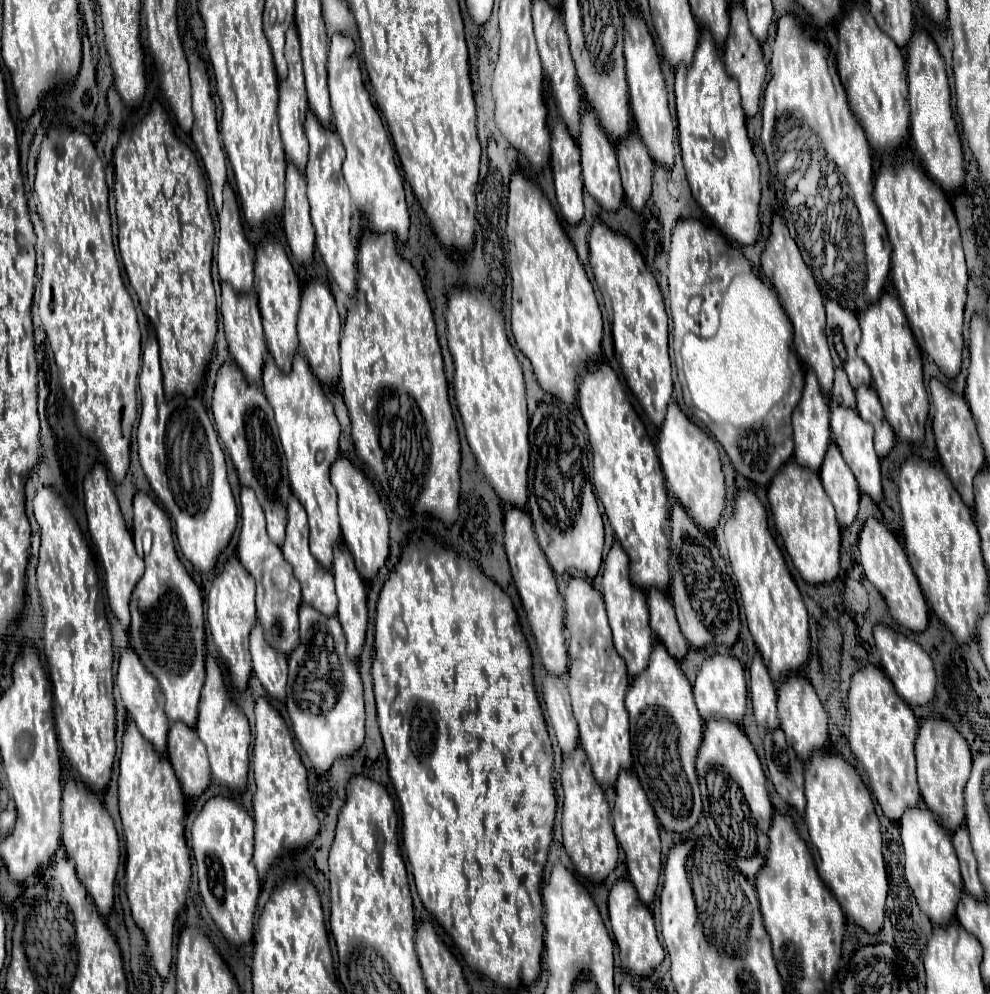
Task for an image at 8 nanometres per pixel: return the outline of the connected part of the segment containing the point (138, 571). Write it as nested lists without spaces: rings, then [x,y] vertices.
[[[98,462],[90,474],[86,476],[83,483],[84,496],[86,496],[86,514],[88,514],[88,530],[92,536],[92,542],[98,550],[102,568],[104,568],[104,586],[106,586],[106,598],[116,614],[116,618],[124,624],[124,628],[130,626],[130,610],[128,610],[128,600],[130,594],[136,586],[136,582],[144,574],[144,560],[136,554],[132,534],[124,522],[118,498],[108,482],[108,472],[106,468]]]

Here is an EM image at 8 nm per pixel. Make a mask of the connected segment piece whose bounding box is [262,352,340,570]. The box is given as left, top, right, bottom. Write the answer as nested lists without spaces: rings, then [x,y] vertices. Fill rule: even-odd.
[[[298,352],[294,356],[292,372],[284,374],[278,370],[272,356],[264,360],[262,372],[262,388],[264,394],[274,408],[276,424],[280,432],[280,440],[284,446],[286,462],[288,462],[288,478],[294,496],[302,502],[310,520],[310,550],[314,558],[326,568],[332,568],[332,550],[336,542],[340,542],[340,524],[338,524],[338,500],[336,490],[330,484],[330,466],[340,456],[338,438],[340,424],[334,414],[330,400],[324,396],[322,384],[312,374],[306,358]]]

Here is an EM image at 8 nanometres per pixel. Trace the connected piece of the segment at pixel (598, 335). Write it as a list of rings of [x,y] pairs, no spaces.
[[[514,172],[510,180],[506,232],[512,274],[512,334],[520,352],[532,362],[540,386],[572,406],[578,368],[596,358],[602,342],[602,314],[594,288],[542,188],[522,172]]]

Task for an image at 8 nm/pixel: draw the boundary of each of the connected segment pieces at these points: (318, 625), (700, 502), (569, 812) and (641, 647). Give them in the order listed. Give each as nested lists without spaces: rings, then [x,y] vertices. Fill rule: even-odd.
[[[302,604],[300,606],[300,644],[290,654],[288,668],[290,668],[290,672],[288,672],[288,700],[286,700],[286,708],[288,708],[288,716],[292,720],[292,730],[296,734],[296,740],[300,742],[300,746],[304,748],[304,752],[308,754],[308,758],[314,764],[316,770],[330,770],[330,766],[332,766],[332,762],[336,758],[350,756],[350,754],[354,754],[364,744],[364,686],[362,686],[362,678],[360,678],[360,672],[358,672],[358,664],[352,662],[348,658],[348,654],[346,654],[346,638],[344,638],[342,626],[340,626],[340,622],[338,622],[336,616],[324,616],[324,614],[320,614],[318,610],[314,610],[308,604]]]
[[[674,400],[668,404],[668,414],[658,436],[658,458],[668,490],[688,510],[688,514],[700,522],[700,528],[716,528],[724,510],[724,474],[720,466],[720,454],[714,440],[708,438],[708,434],[696,424],[692,424]]]
[[[582,746],[564,758],[564,766],[560,772],[560,784],[564,790],[564,814],[562,814],[562,834],[564,848],[574,862],[574,868],[590,878],[592,882],[602,882],[618,862],[618,842],[614,836],[614,828],[610,824],[610,804],[604,796],[604,790],[594,780],[592,768]]]
[[[618,542],[612,544],[606,560],[604,560],[604,576],[602,576],[602,594],[614,634],[614,646],[616,652],[626,660],[628,664],[628,674],[630,678],[636,678],[640,672],[646,670],[654,646],[654,634],[648,624],[648,604],[646,604],[646,594],[636,588],[630,580],[630,560],[622,546]]]

